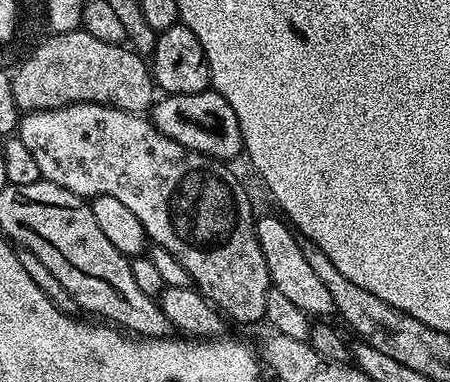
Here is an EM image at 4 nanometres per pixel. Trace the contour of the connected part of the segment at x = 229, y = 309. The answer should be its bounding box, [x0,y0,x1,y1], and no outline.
[17,103,272,323]

